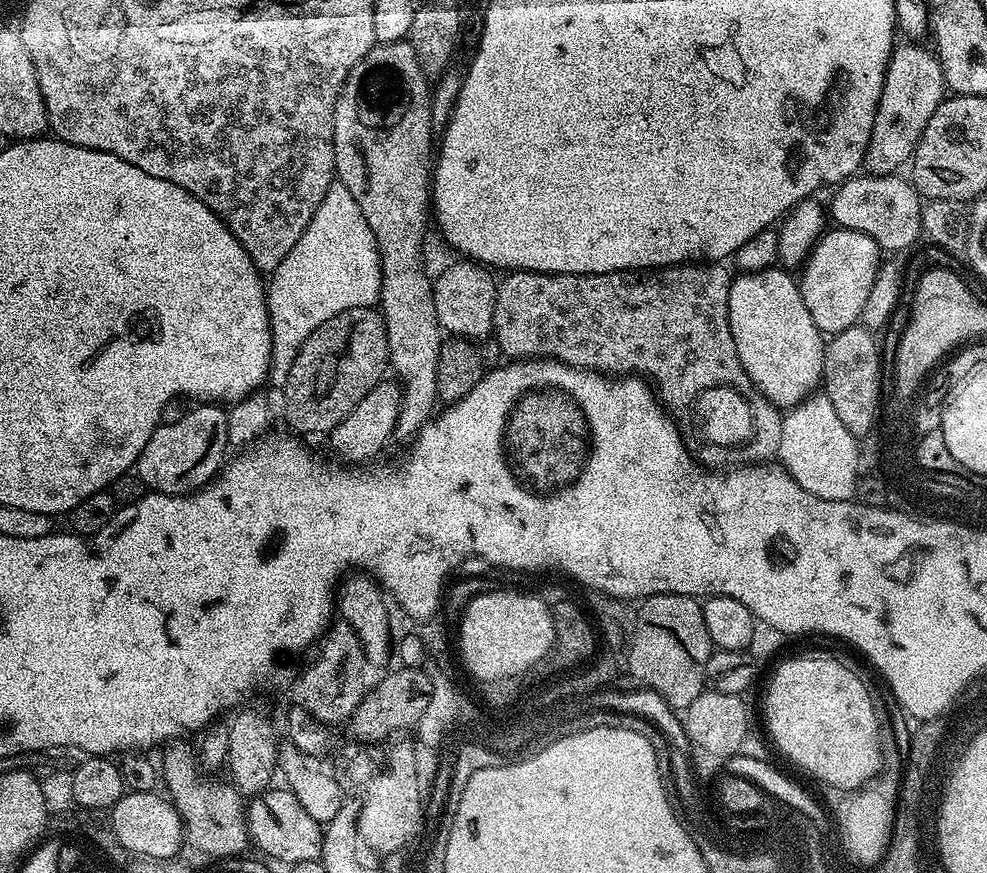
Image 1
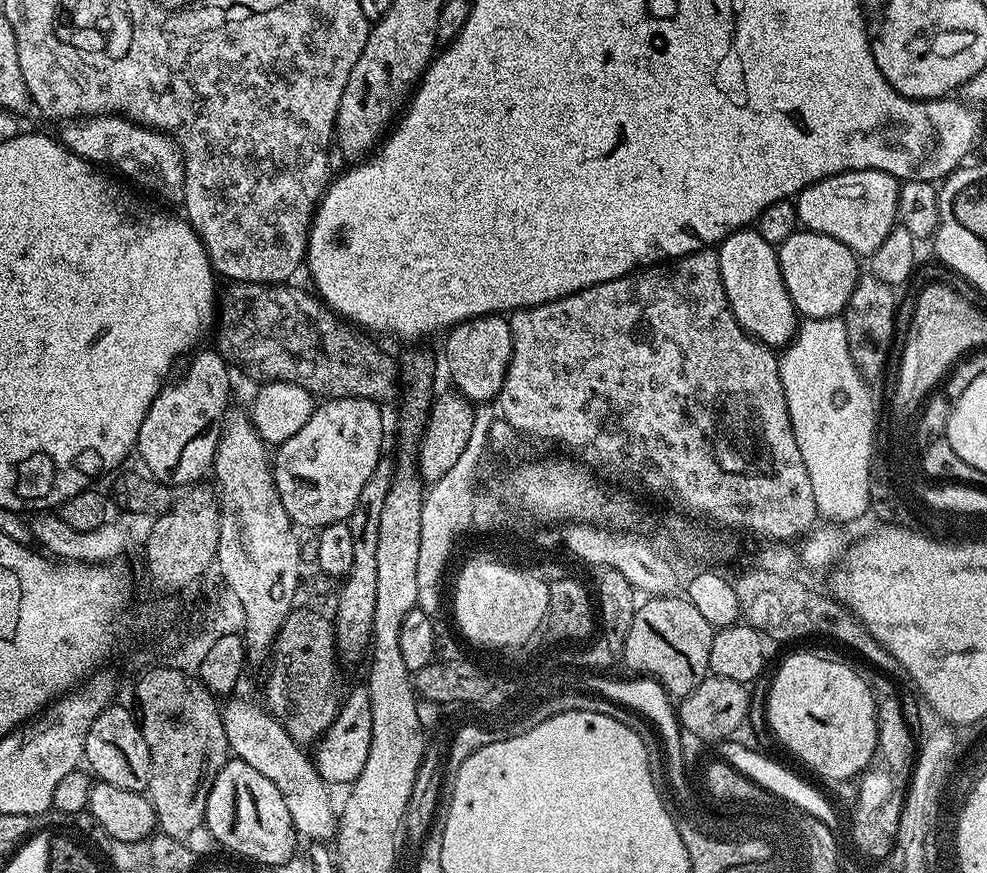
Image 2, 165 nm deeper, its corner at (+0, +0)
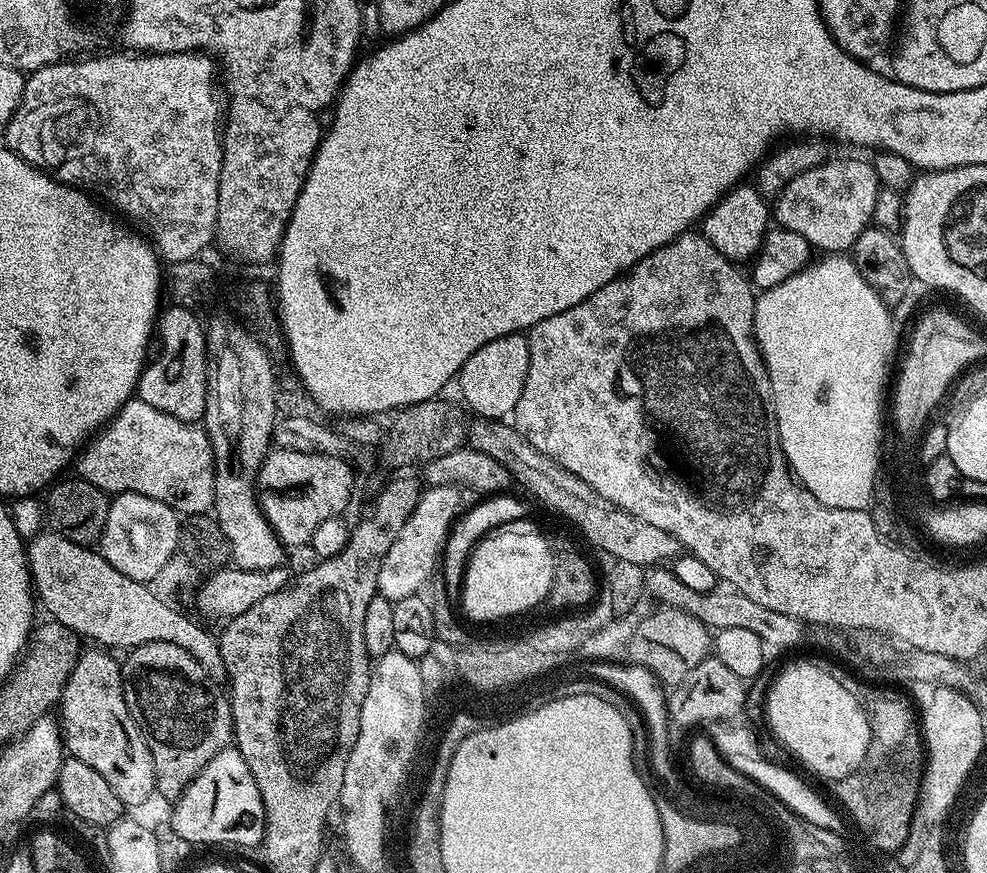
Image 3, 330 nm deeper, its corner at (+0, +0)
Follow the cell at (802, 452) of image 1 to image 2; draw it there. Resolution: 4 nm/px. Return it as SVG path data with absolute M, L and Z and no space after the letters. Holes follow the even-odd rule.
M805 319L783 352L779 362L786 406L794 438L798 442L798 450L802 450L802 462L806 462L806 474L810 474L810 490L814 490L817 513L825 521L835 522L841 526L856 522L856 512L863 518L867 517L869 514L864 511L864 500L868 500L866 439L872 433L872 418L878 410L866 407L864 388L869 381L861 377L859 370L856 369L856 363L852 360L843 319Z

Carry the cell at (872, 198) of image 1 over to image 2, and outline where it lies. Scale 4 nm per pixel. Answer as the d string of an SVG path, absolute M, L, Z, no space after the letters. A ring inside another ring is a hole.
M863 168L806 186L795 197L794 207L801 225L807 231L838 238L838 242L855 252L857 257L871 258L874 250L886 242L886 234L897 227L900 188L901 181L896 177Z

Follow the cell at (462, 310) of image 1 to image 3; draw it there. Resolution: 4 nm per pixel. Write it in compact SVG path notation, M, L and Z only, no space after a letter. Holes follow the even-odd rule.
M515 332L502 338L494 338L494 342L486 342L482 350L474 350L470 358L462 366L458 377L460 392L464 395L463 403L469 409L473 408L476 416L485 416L488 419L501 420L511 417L518 406L518 398L522 398L522 386L526 386L526 370L530 370L530 346L527 335Z

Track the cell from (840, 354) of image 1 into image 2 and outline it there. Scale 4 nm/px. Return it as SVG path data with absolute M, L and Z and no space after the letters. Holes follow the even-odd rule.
M861 275L842 313L852 360L861 377L869 382L875 381L875 376L883 370L888 351L892 348L892 335L896 332L896 292L893 285L882 282L874 275Z

